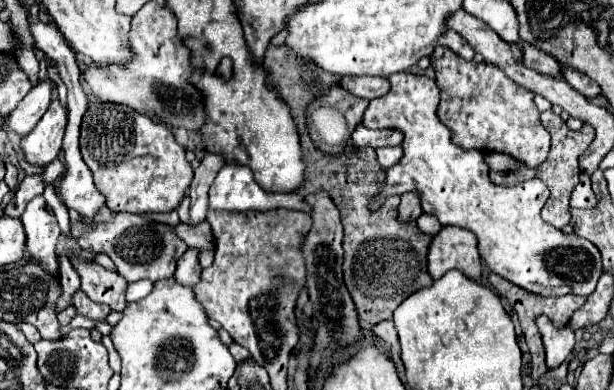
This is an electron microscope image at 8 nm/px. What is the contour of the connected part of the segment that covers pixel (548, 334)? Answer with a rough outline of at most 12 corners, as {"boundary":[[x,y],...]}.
{"boundary":[[547,316],[535,324],[547,346],[547,366],[557,368],[575,348],[571,328]]}

